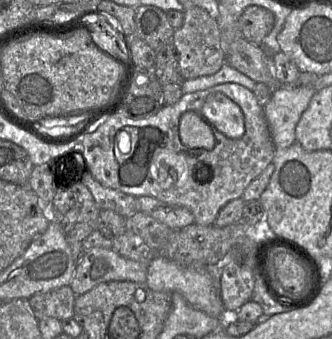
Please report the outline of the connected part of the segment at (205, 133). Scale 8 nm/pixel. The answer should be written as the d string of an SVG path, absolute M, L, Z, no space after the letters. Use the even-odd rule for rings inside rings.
M186 111L179 122L181 142L193 149L212 150L216 140L209 123L199 112Z

